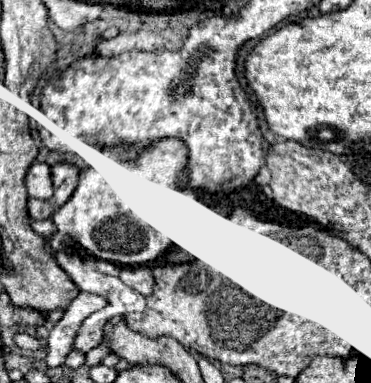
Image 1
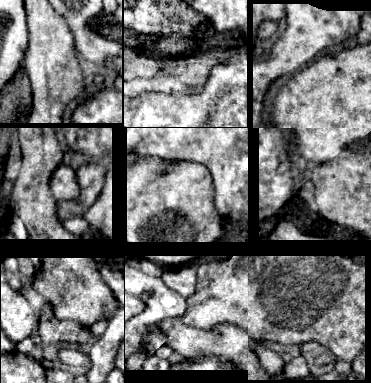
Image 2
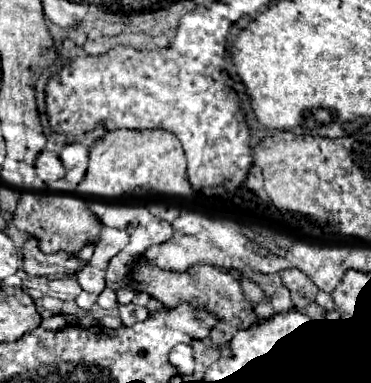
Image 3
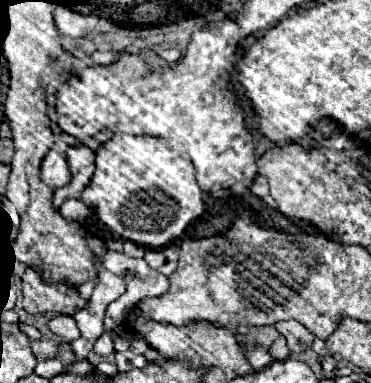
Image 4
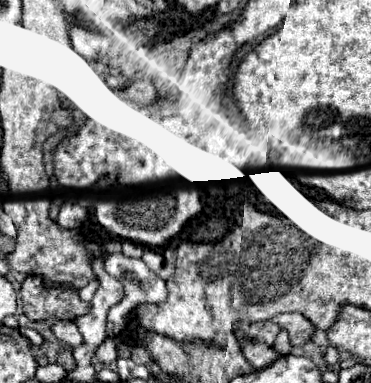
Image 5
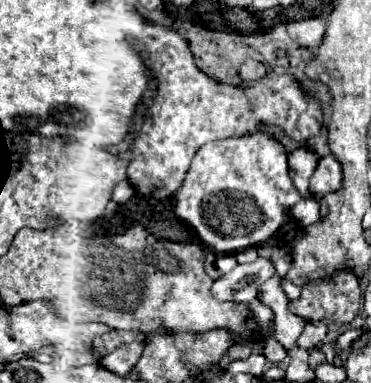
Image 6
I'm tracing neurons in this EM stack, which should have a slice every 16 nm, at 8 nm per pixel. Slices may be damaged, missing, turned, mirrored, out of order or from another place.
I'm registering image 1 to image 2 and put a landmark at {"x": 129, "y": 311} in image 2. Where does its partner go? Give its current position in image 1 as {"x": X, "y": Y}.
{"x": 88, "y": 308}

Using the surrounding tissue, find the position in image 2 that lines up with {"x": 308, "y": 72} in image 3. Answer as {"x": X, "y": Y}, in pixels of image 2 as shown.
{"x": 344, "y": 126}

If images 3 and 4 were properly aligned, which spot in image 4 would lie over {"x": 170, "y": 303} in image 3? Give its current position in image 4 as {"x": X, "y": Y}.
{"x": 166, "y": 353}

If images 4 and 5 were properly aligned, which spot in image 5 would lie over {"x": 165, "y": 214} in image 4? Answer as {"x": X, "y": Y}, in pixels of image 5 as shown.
{"x": 162, "y": 211}

